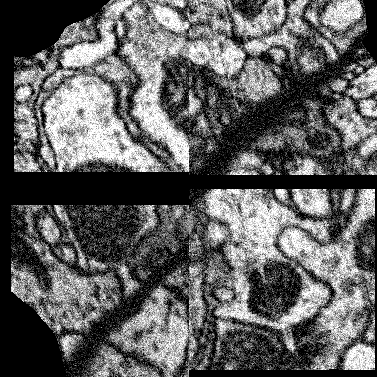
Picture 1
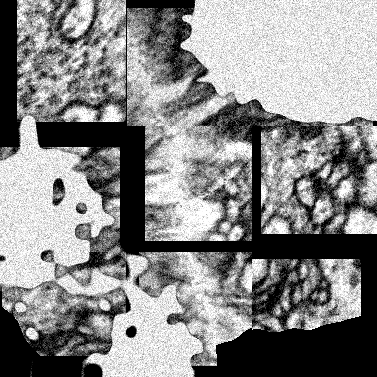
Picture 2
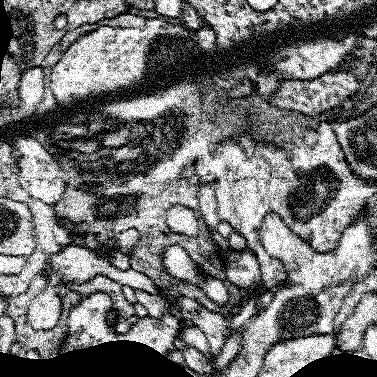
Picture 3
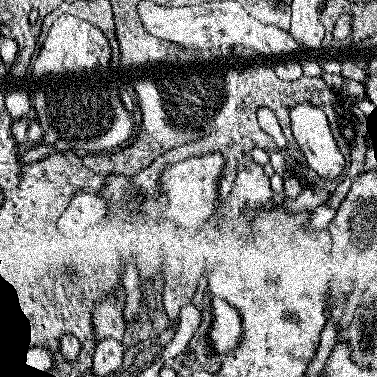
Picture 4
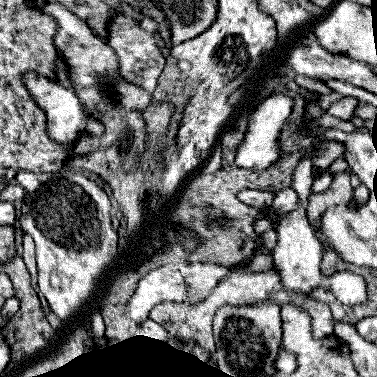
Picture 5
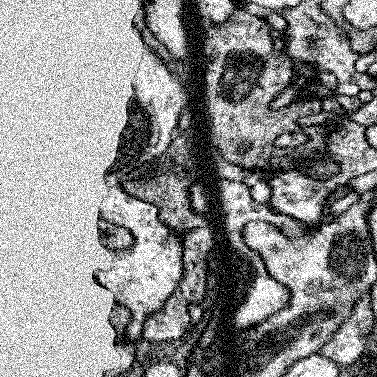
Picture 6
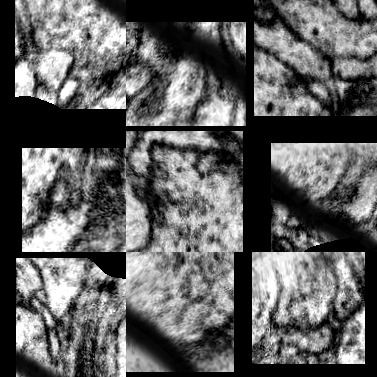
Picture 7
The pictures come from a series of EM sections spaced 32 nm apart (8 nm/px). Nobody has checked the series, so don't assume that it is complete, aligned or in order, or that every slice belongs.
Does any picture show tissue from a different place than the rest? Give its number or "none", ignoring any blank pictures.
7

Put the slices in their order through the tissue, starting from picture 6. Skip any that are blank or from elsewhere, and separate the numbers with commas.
6, 1, 3, 5, 2, 4

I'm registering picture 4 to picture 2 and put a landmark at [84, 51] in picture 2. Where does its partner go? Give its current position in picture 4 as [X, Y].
[19, 201]

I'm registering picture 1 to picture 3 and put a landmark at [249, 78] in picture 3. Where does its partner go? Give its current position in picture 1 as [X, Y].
[179, 278]

